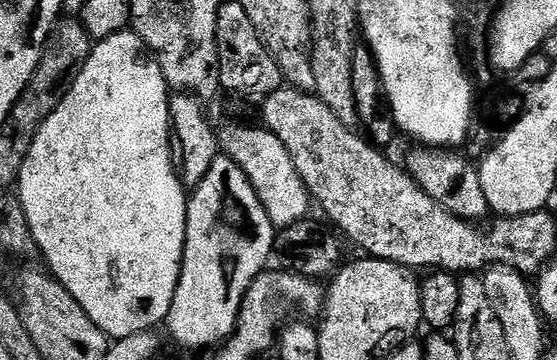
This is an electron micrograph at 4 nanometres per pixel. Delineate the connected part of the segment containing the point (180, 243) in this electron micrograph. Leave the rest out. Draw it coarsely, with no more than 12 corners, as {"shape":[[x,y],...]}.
{"shape":[[102,38],[21,165],[48,273],[110,340],[175,300],[171,91]]}

